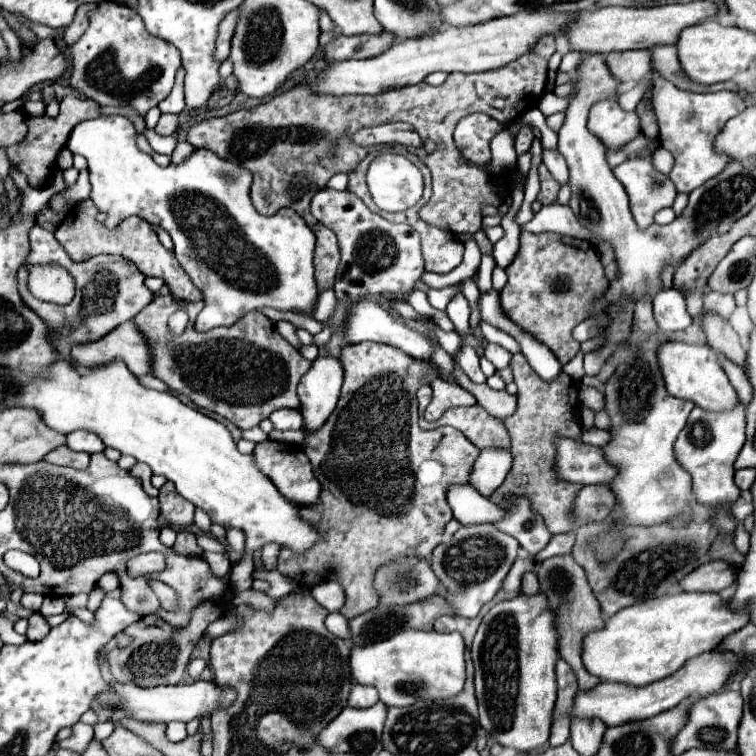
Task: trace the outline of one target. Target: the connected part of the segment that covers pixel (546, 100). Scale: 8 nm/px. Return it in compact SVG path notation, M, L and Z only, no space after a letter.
M548 91L543 95L538 108L547 117L556 112L565 111L571 98L572 94L566 97L558 97L554 95L554 93Z

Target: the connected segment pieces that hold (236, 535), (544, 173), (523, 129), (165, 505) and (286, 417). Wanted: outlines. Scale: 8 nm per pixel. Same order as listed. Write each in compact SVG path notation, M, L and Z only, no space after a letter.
M227 528L226 529L226 541L236 551L242 551L245 546L245 535L239 529Z
M540 165L540 167L538 167L538 175L540 175L538 201L540 201L542 205L550 205L550 203L554 203L554 199L556 199L556 195L558 195L560 183L550 175L550 171L546 169L546 165Z
M520 125L520 127L518 127L518 133L516 133L516 137L514 137L514 149L516 149L516 153L522 155L522 153L530 151L532 139L534 139L532 129L526 127L526 125Z
M164 483L160 487L160 515L164 521L172 527L190 527L194 525L194 509L192 503L188 503L182 495L176 493L172 483Z
M278 409L270 415L270 421L276 431L288 431L288 429L302 429L300 411L296 409Z

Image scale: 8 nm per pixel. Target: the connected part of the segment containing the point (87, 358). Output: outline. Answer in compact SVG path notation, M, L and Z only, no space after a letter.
M132 321L116 327L112 333L98 339L96 343L74 345L72 359L82 367L102 367L102 363L120 359L136 377L152 373L150 349L144 335Z

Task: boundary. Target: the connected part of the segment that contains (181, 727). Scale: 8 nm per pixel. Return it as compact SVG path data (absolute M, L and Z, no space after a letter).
M172 721L172 723L168 723L166 735L168 735L170 741L182 741L188 735L186 733L186 725L184 723L178 723L178 721Z

